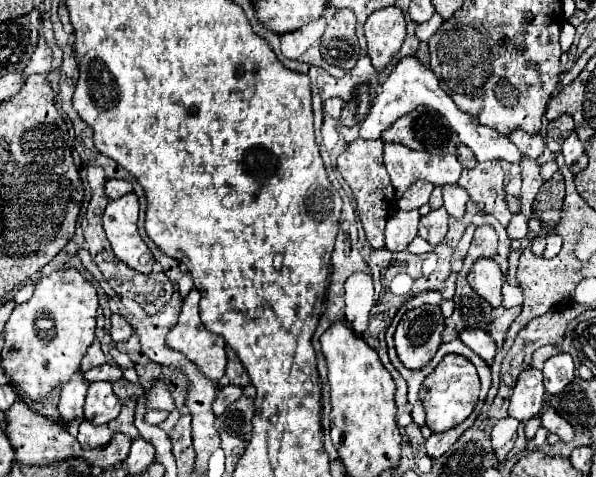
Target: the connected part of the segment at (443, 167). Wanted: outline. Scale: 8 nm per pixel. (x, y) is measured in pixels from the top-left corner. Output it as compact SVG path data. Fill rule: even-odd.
M392 142L384 144L384 166L392 178L396 200L402 198L414 180L428 180L434 186L454 184L462 172L462 164L452 154L436 156L428 152L414 152Z

